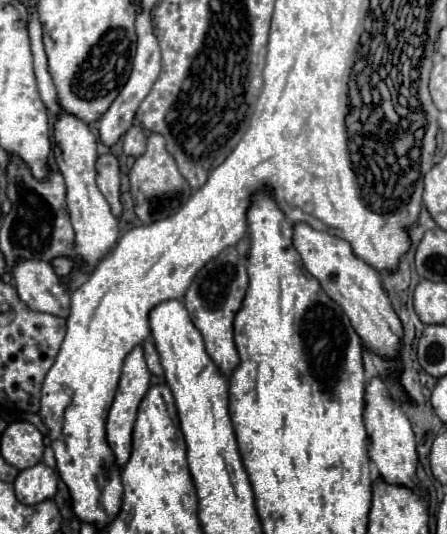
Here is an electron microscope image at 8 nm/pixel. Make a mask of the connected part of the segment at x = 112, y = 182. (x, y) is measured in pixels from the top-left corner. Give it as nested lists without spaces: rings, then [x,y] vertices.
[[[104,155],[96,163],[96,183],[116,217],[122,213],[120,205],[120,165],[114,155]]]

